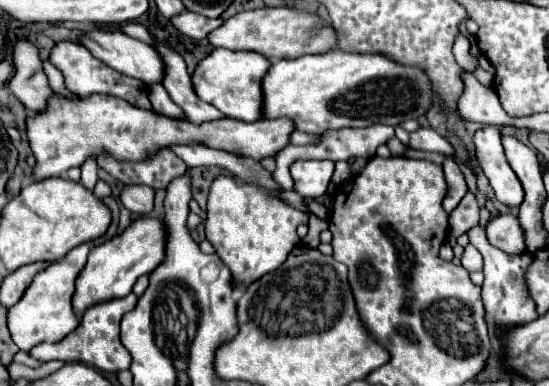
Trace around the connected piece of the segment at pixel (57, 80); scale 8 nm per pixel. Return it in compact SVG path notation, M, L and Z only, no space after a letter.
M49 59L43 61L42 65L49 84L55 92L68 98L77 97L65 87L62 73L49 61Z

